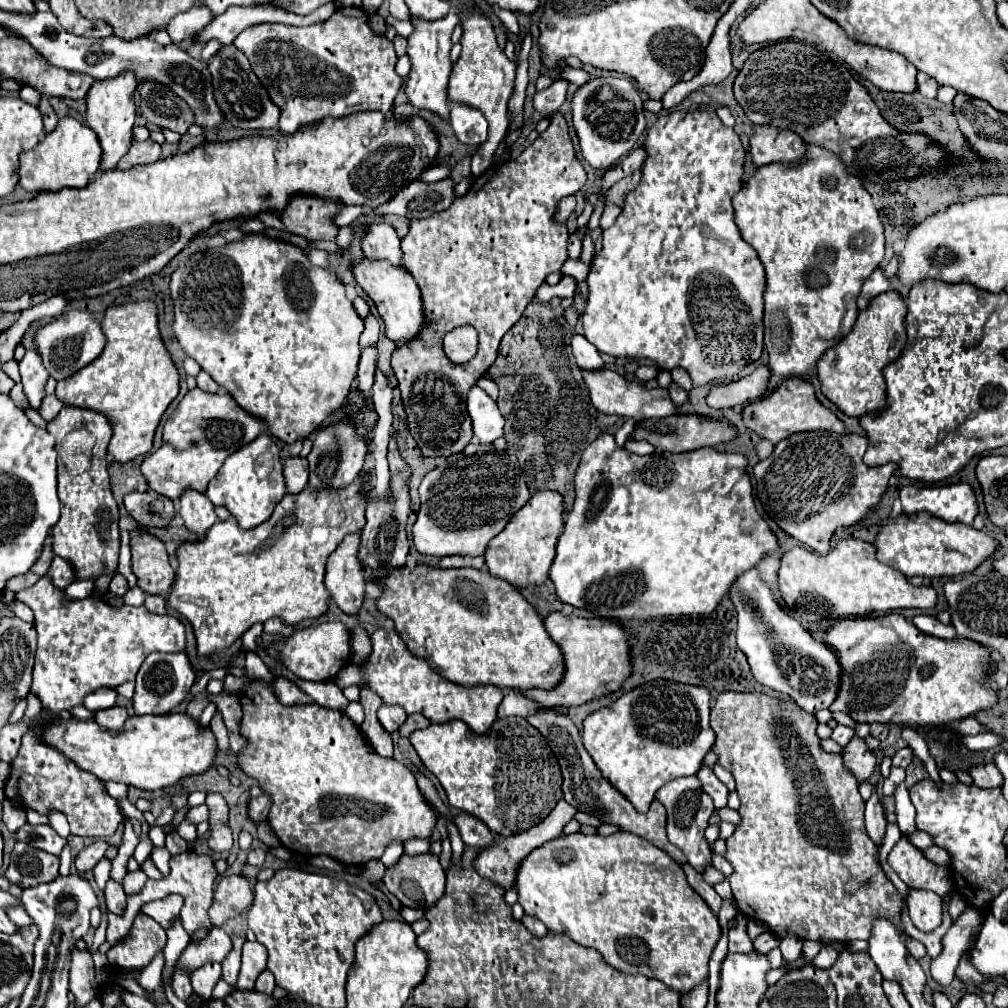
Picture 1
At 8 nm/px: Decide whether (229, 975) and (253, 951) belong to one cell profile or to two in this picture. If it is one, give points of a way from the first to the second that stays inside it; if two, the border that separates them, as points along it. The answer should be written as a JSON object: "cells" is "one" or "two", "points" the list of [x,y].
{"cells":"two","points":[[235,987],[236,982],[238,981],[238,974],[240,974],[240,968],[242,966],[242,948],[244,947],[246,939]]}

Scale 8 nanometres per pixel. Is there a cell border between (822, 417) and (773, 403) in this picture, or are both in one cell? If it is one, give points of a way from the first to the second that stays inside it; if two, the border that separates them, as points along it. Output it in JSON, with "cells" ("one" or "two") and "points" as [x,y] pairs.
{"cells":"one","points":[[799,411]]}

